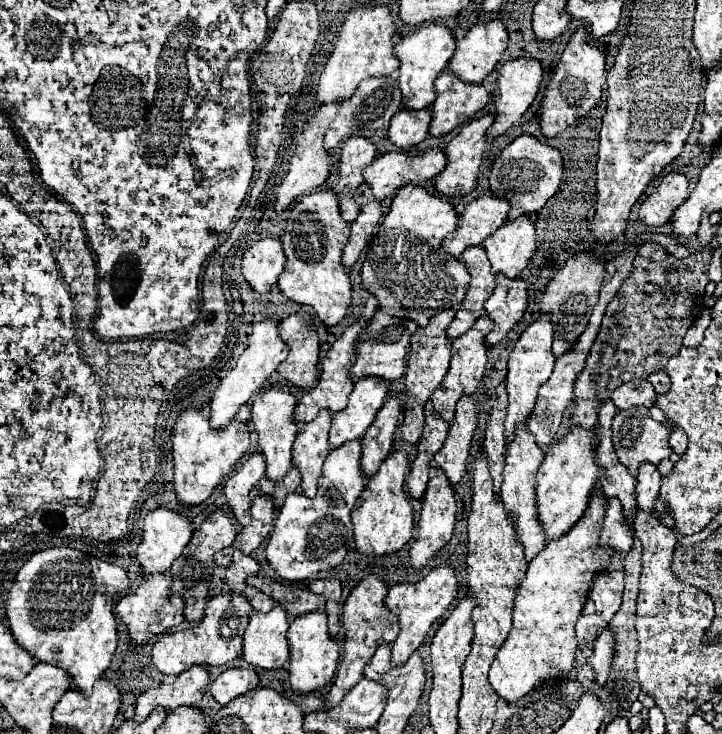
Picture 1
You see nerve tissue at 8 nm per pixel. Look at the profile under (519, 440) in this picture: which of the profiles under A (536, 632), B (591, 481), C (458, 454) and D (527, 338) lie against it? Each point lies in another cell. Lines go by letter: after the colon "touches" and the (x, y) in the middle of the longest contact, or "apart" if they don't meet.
A: touches (537, 553)
B: touches (536, 500)
C: apart
D: touches (515, 431)

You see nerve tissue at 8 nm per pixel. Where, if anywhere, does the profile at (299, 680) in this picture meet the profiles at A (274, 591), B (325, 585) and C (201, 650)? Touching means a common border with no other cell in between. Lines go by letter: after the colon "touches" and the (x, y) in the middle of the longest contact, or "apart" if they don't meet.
A: touches (307, 613)
B: touches (327, 626)
C: apart

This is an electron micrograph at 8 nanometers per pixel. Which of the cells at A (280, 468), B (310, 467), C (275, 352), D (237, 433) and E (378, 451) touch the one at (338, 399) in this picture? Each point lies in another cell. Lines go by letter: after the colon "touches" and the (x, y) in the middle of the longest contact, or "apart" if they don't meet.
A: touches (293, 413)
B: touches (317, 415)
C: apart
D: apart
E: apart

